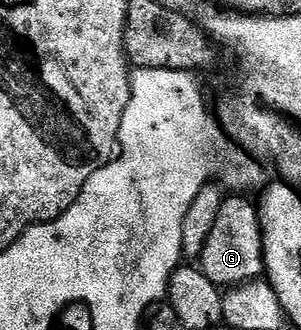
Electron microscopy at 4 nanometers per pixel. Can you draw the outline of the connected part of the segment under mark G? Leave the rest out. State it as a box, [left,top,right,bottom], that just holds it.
[198,194,265,290]

